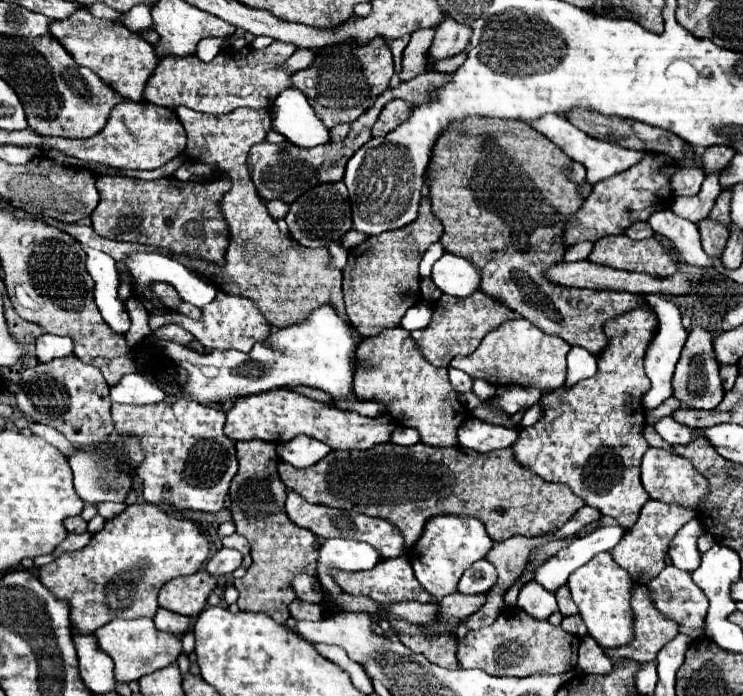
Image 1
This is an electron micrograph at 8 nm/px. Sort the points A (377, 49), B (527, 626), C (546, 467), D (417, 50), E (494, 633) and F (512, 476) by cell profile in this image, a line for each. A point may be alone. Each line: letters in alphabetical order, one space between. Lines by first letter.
A
B E
C
D
F

